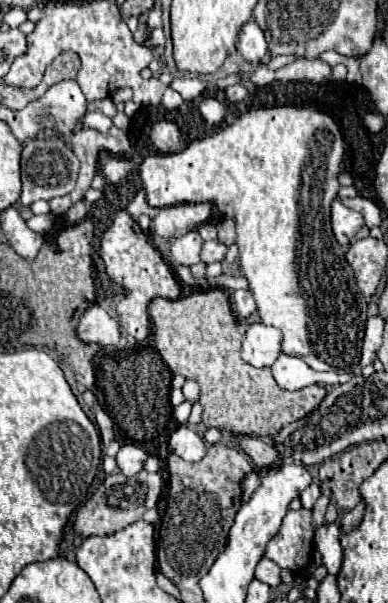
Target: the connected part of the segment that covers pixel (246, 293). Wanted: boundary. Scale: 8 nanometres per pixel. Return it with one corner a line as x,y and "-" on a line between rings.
236,290
236,292
232,294
232,300
234,300
234,304
236,304
238,316
248,318
250,314
256,312
256,302
254,302
254,296
250,294
250,290

